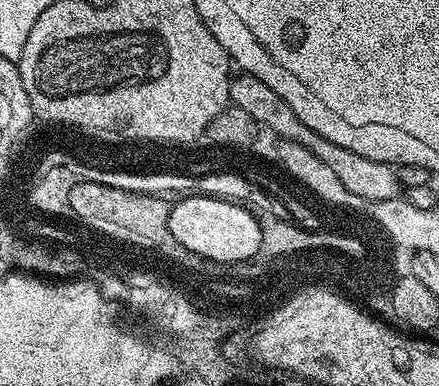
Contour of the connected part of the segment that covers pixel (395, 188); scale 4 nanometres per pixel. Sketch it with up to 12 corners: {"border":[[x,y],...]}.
{"border":[[256,76],[232,80],[229,102],[279,140],[334,166],[344,187],[401,196],[393,166],[322,139]]}

